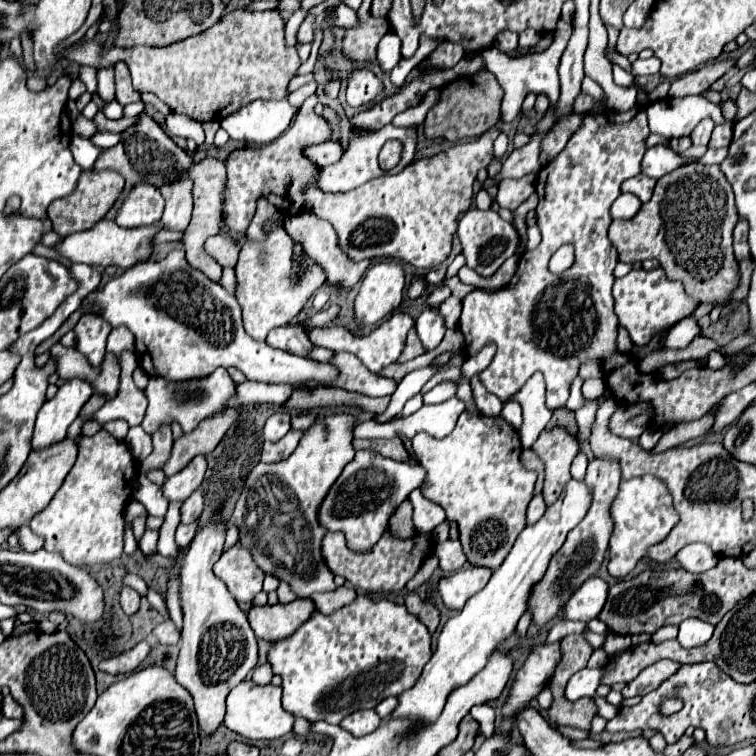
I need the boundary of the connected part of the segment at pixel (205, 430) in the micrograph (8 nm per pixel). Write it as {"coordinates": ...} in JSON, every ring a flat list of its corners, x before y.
{"coordinates":[[229,408,229,412,225,410,223,414,209,416,193,432,185,432,181,438,177,438,173,442,169,460,163,464,165,476,169,478,183,470,197,454,209,454,225,436,233,420,237,420,237,412,239,408]]}

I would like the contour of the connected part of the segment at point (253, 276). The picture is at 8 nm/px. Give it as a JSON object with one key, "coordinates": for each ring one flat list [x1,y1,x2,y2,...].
{"coordinates":[[277,220,265,222,263,230,267,232,267,238,263,242,243,240,239,262,235,266,235,278,237,278,235,296,243,310,243,326,245,332,255,340,265,340,269,330,287,326,303,310,313,292,327,280,323,268,307,254,301,254,299,258,301,270,305,272,299,272,299,278,295,280,293,240,285,232,285,228,277,224]]}

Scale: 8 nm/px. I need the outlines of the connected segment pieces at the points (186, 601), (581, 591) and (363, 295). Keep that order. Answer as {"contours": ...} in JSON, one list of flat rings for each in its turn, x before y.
{"contours":[[[209,520,189,544,181,568,181,652,175,678,193,696,201,736,213,736,225,718,225,698,231,688,247,678,257,664,257,638,229,590,213,574,215,562,223,554,225,520]],[[591,576,567,600,567,604,563,608,565,618,567,620,583,620,583,622,597,618,597,614,605,606,607,590,609,590,609,586,605,580]],[[381,260,369,266,355,298,355,320,359,324,379,324,403,302,405,272,397,262]]]}

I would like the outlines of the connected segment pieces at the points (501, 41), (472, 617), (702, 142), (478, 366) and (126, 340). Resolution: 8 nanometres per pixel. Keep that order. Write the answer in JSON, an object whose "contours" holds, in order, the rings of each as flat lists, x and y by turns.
{"contours":[[[511,30,501,32,501,34,495,38,495,46,497,46,501,52,513,52,513,50,517,48,517,34,513,34]],[[571,478,565,490,561,492,561,496,557,498,557,502,547,506,541,520,527,526,519,534,519,540,511,548,505,562,491,574,487,586,479,590,475,596,471,596,465,608,457,616,447,620,439,636,437,648,431,660,427,662,421,678,411,690,405,690,399,696,399,706,391,714,391,718,407,716,415,722,437,720,449,692,461,684,467,684,467,680,471,680,487,664,489,654,515,630,517,620,529,608,529,598,533,588,545,576,551,558,563,546,569,530,573,530,577,522,583,520,585,512,591,506,591,500,593,500,593,490,585,482]],[[705,118,701,120,695,130,693,130,693,146,699,146,699,148,707,148,707,142,711,138,711,132,713,132,713,120,711,118]],[[491,342,485,344,473,358,469,358,469,360,463,362,463,374,465,374,467,378,471,378,473,374,485,370,485,368,491,364,491,360,493,360,495,350,497,350,497,348,495,348]],[[117,326,109,334,107,352,117,352,119,356,123,350,133,350,133,334,125,326]]]}

